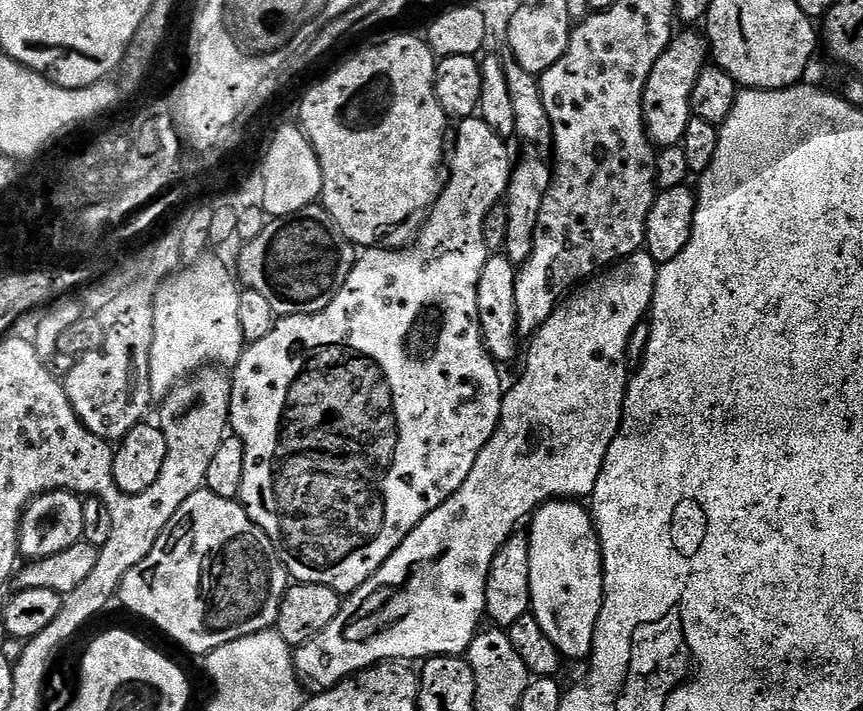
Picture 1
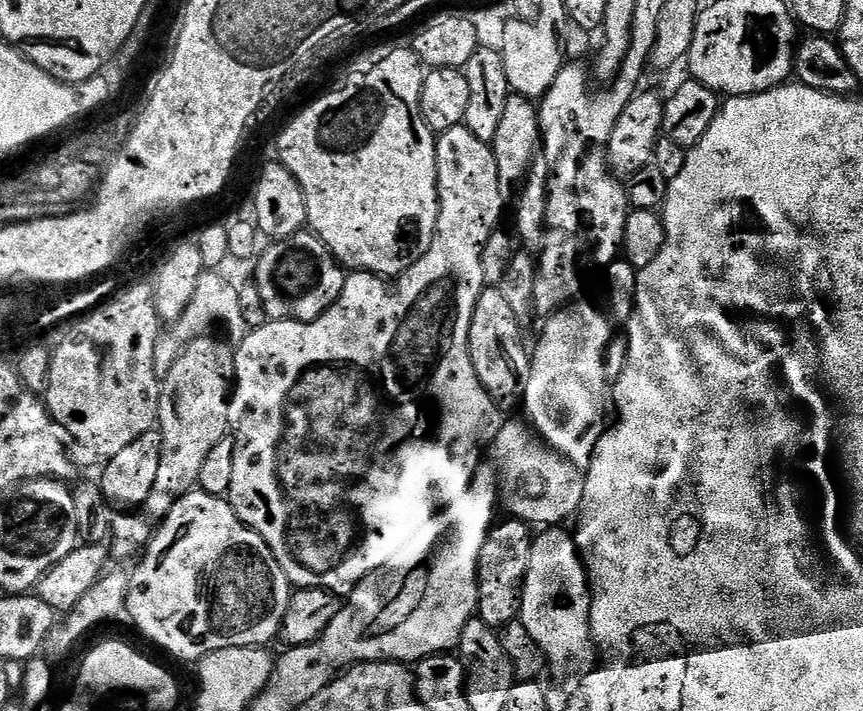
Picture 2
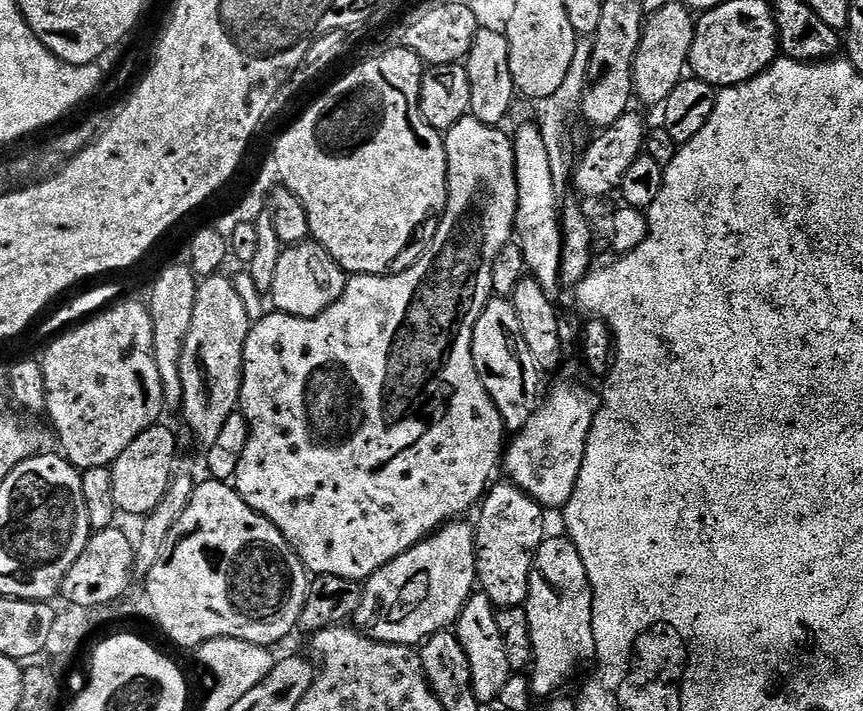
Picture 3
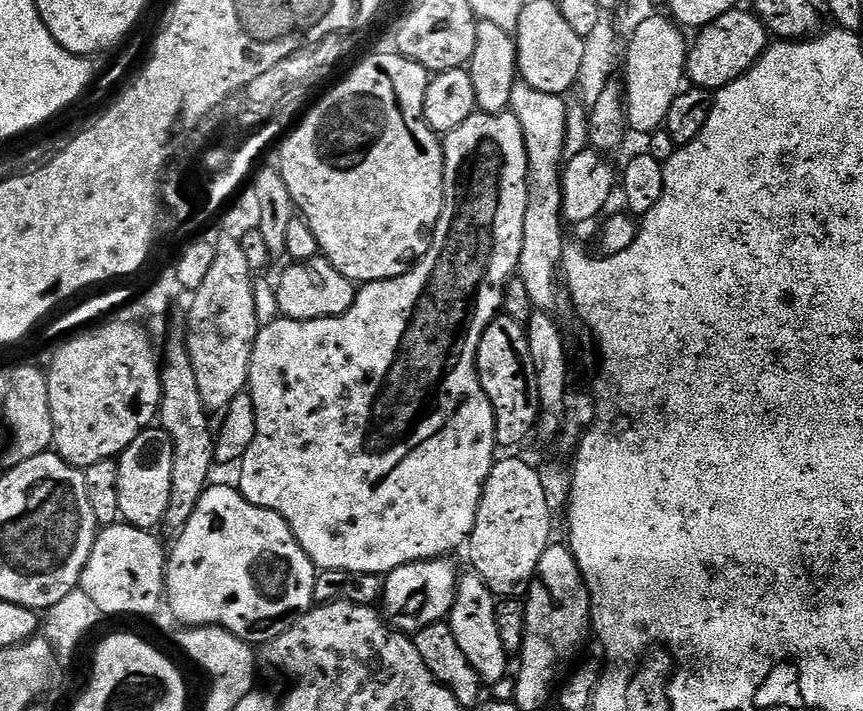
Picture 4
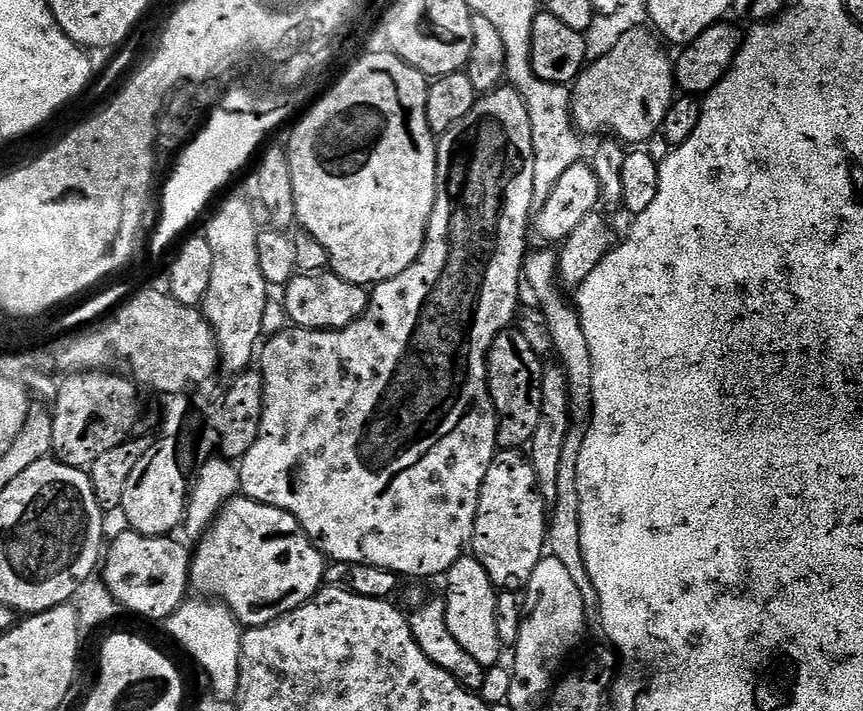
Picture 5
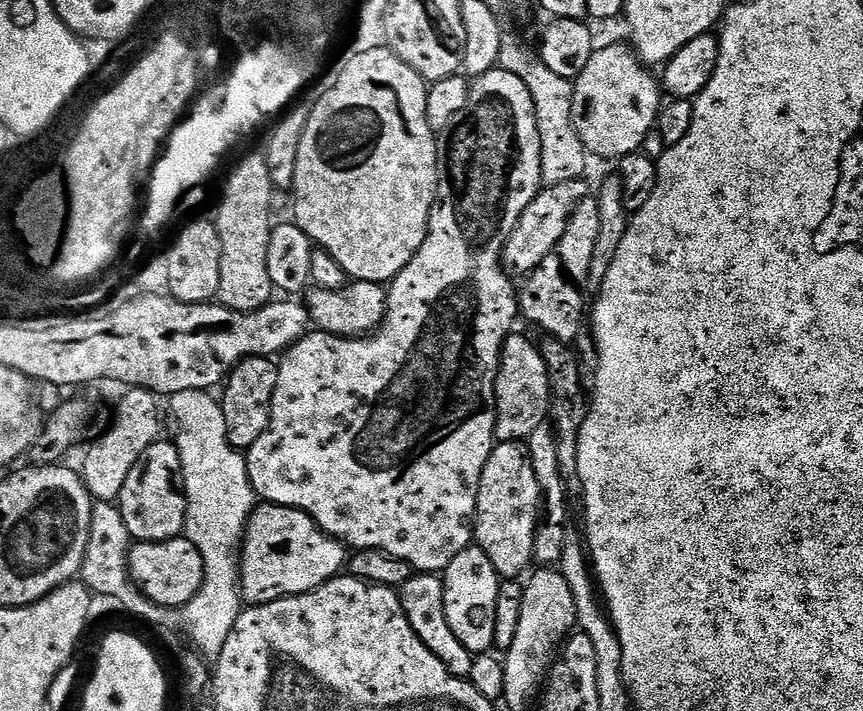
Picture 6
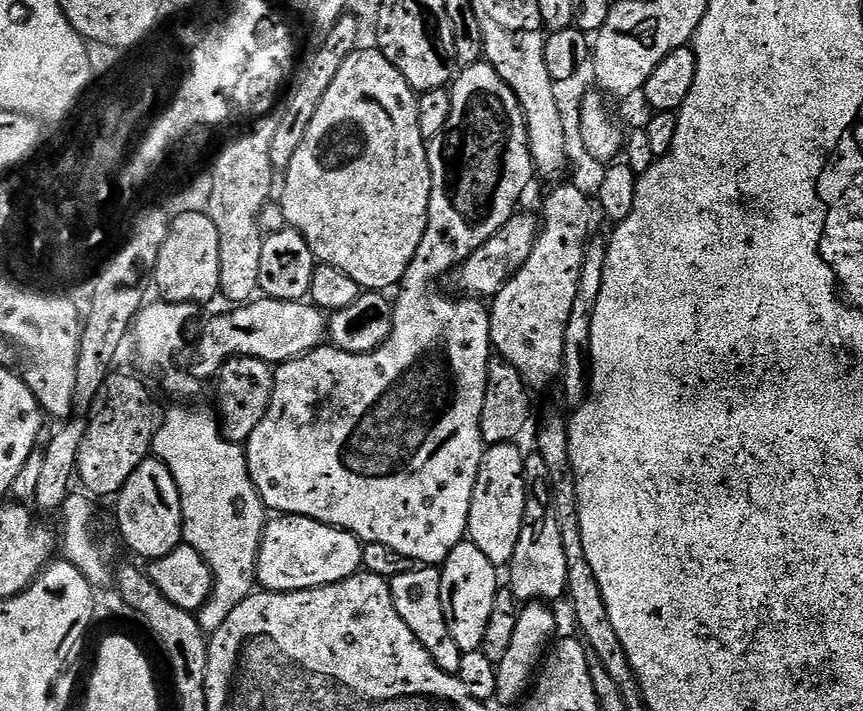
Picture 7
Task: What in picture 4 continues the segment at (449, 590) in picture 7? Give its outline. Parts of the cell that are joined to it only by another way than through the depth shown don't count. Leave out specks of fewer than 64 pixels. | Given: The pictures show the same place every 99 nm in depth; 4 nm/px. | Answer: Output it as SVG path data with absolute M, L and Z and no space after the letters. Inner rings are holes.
M471 570L465 571L456 581L456 597L452 603L450 623L454 638L458 638L458 646L462 646L462 654L466 654L466 662L474 666L480 683L493 686L509 675L508 660L510 653L502 646L502 634L498 634L496 621L496 601L498 599L486 586L486 582Z

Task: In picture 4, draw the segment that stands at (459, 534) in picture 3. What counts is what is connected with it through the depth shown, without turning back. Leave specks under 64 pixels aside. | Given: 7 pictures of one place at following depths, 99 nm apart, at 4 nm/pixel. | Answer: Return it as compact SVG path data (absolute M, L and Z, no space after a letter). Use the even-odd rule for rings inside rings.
M448 558L419 560L395 568L384 576L382 608L388 623L396 631L415 634L426 626L441 623L451 613L452 603L456 597L458 571L456 572L455 566L450 561Z

